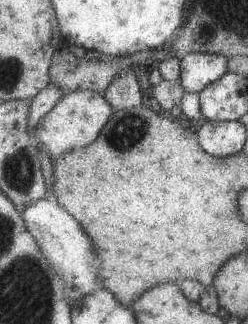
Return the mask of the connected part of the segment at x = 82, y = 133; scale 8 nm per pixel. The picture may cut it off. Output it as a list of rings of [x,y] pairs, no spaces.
[[[89,89],[66,93],[61,102],[41,120],[41,124],[32,130],[33,142],[40,147],[41,151],[50,154],[54,163],[67,151],[85,148],[95,142],[111,120],[114,111],[115,109],[107,102],[104,93],[93,92]]]

